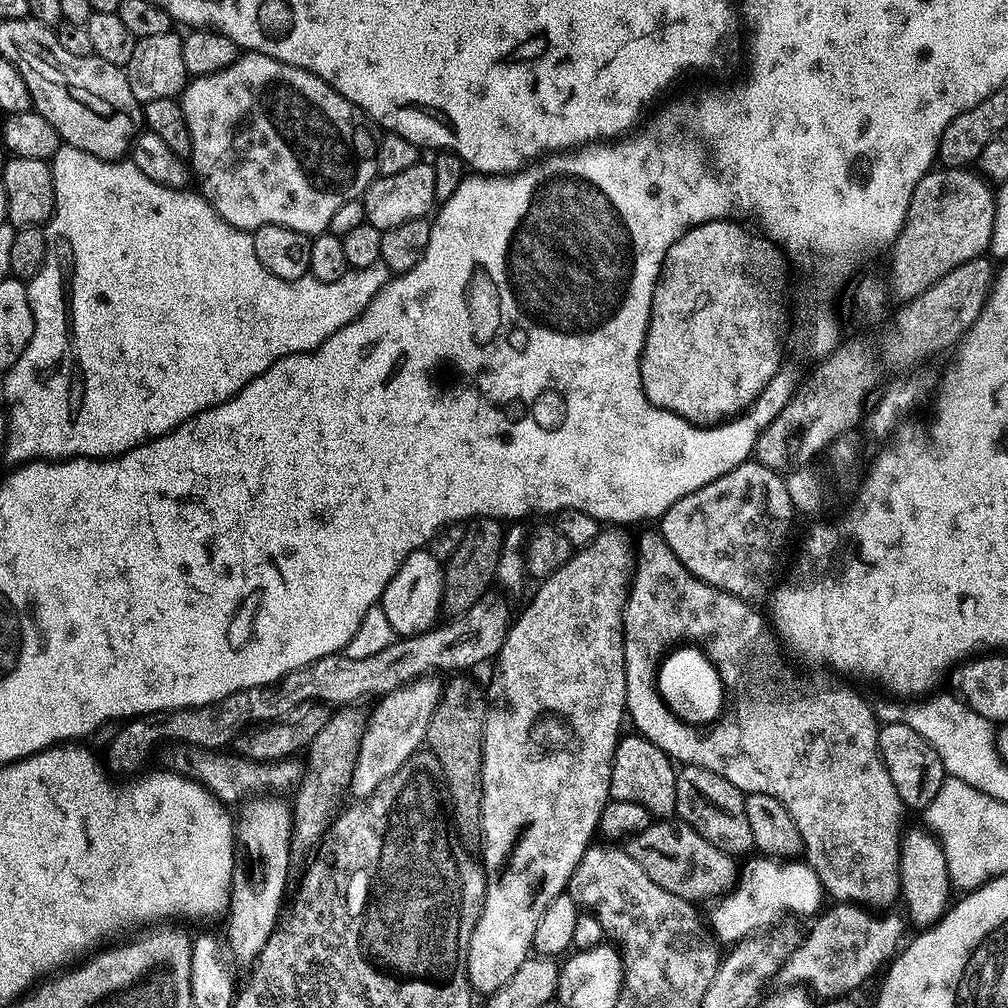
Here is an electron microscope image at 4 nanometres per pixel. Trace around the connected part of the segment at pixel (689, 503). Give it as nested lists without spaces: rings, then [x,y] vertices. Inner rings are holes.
[[[755,462],[739,464],[722,478],[686,494],[658,521],[658,531],[670,550],[701,585],[737,596],[753,606],[760,606],[777,591],[776,583],[788,560],[792,526],[794,530],[785,477]]]

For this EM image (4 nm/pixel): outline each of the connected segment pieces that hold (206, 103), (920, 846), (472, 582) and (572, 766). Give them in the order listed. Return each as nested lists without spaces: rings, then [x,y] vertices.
[[[245,51],[237,56],[232,64],[210,73],[208,76],[192,76],[180,92],[178,103],[182,112],[182,118],[186,122],[186,130],[190,134],[190,172],[196,175],[195,187],[204,201],[224,219],[227,224],[235,228],[243,228],[246,232],[255,232],[262,226],[286,226],[290,230],[298,230],[309,238],[319,236],[328,231],[330,218],[334,213],[351,200],[363,197],[368,185],[376,179],[376,140],[372,136],[373,129],[369,121],[359,108],[354,107],[342,94],[338,94],[322,78],[310,74],[301,68],[295,68],[289,64],[283,64],[280,60],[270,58],[261,52]]]
[[[924,826],[905,831],[900,838],[900,896],[908,907],[907,919],[911,923],[913,920],[918,926],[917,929],[931,928],[948,911],[948,892],[952,891],[952,883],[948,880],[946,854],[939,840]]]
[[[478,516],[463,525],[462,542],[458,542],[458,550],[450,554],[443,565],[444,570],[444,603],[443,607],[459,614],[470,610],[470,606],[481,603],[485,599],[484,591],[493,587],[496,578],[496,567],[500,551],[504,545],[505,525],[492,516]]]
[[[600,530],[592,542],[584,548],[573,551],[571,558],[552,575],[541,579],[540,589],[532,596],[532,601],[520,612],[520,617],[511,621],[506,638],[500,647],[499,656],[495,657],[496,673],[492,676],[492,685],[486,688],[488,712],[484,716],[484,753],[482,754],[482,790],[478,819],[483,833],[482,863],[487,880],[485,882],[484,909],[474,926],[474,934],[468,947],[468,982],[477,993],[491,994],[501,988],[526,962],[532,952],[534,930],[538,927],[538,918],[550,906],[555,896],[567,889],[568,880],[574,874],[582,854],[593,843],[600,826],[600,815],[610,799],[610,770],[616,753],[616,741],[622,735],[620,723],[626,720],[626,670],[624,669],[624,603],[628,600],[628,585],[634,560],[630,546],[619,536],[619,531]]]

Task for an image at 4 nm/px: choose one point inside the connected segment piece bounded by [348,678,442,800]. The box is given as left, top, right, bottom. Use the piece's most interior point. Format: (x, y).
(397, 728)

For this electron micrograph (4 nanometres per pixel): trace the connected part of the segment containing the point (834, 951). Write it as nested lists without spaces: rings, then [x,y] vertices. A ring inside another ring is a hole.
[[[836,902],[831,906],[833,908],[825,907],[811,921],[808,937],[789,956],[787,953],[774,977],[775,983],[813,988],[824,1002],[847,997],[852,994],[848,992],[862,987],[897,955],[905,939],[906,920],[901,913],[900,917],[898,913],[890,912],[894,910],[888,910],[885,916],[879,916],[876,913],[879,911],[851,902]]]

